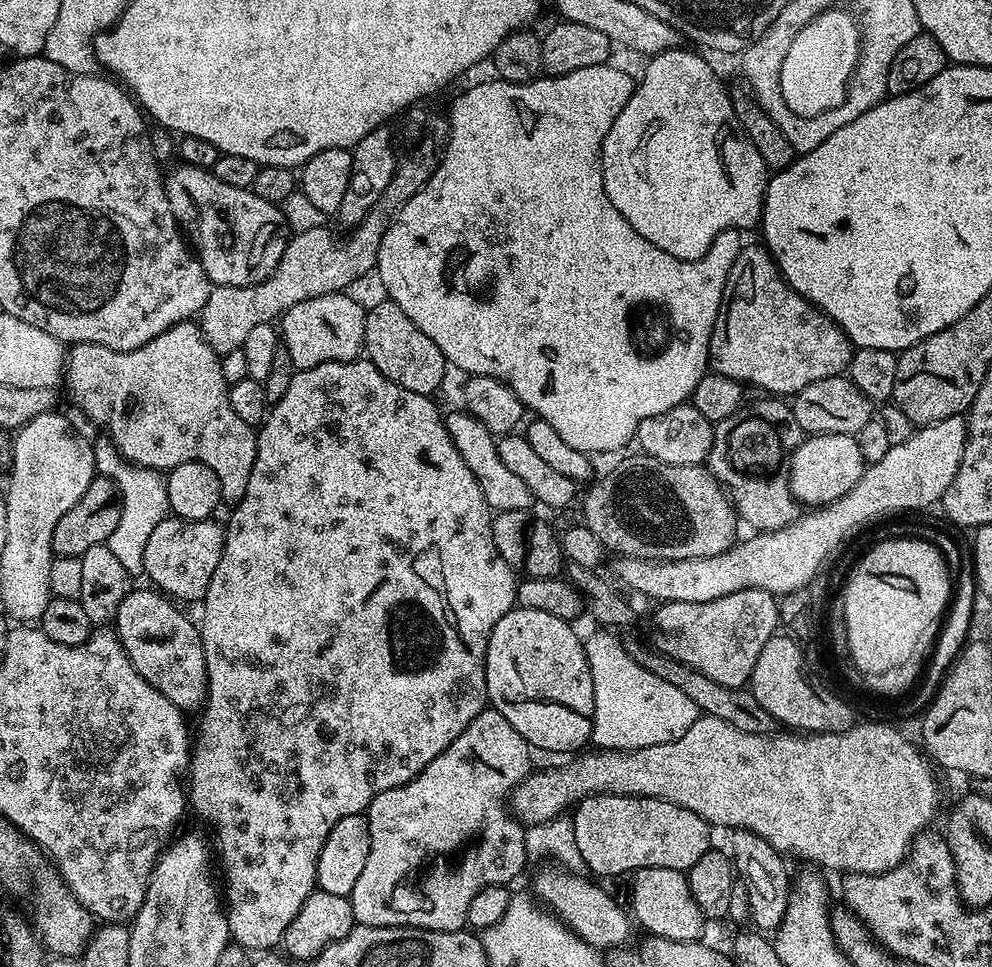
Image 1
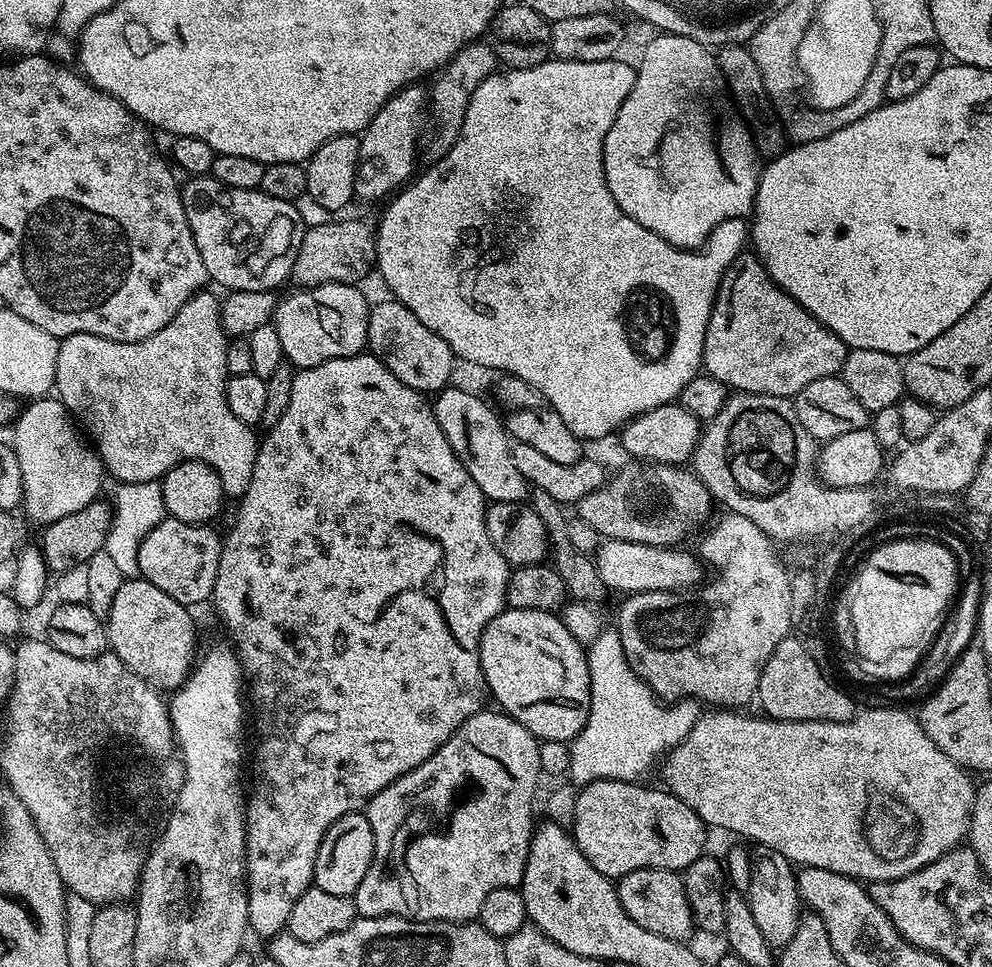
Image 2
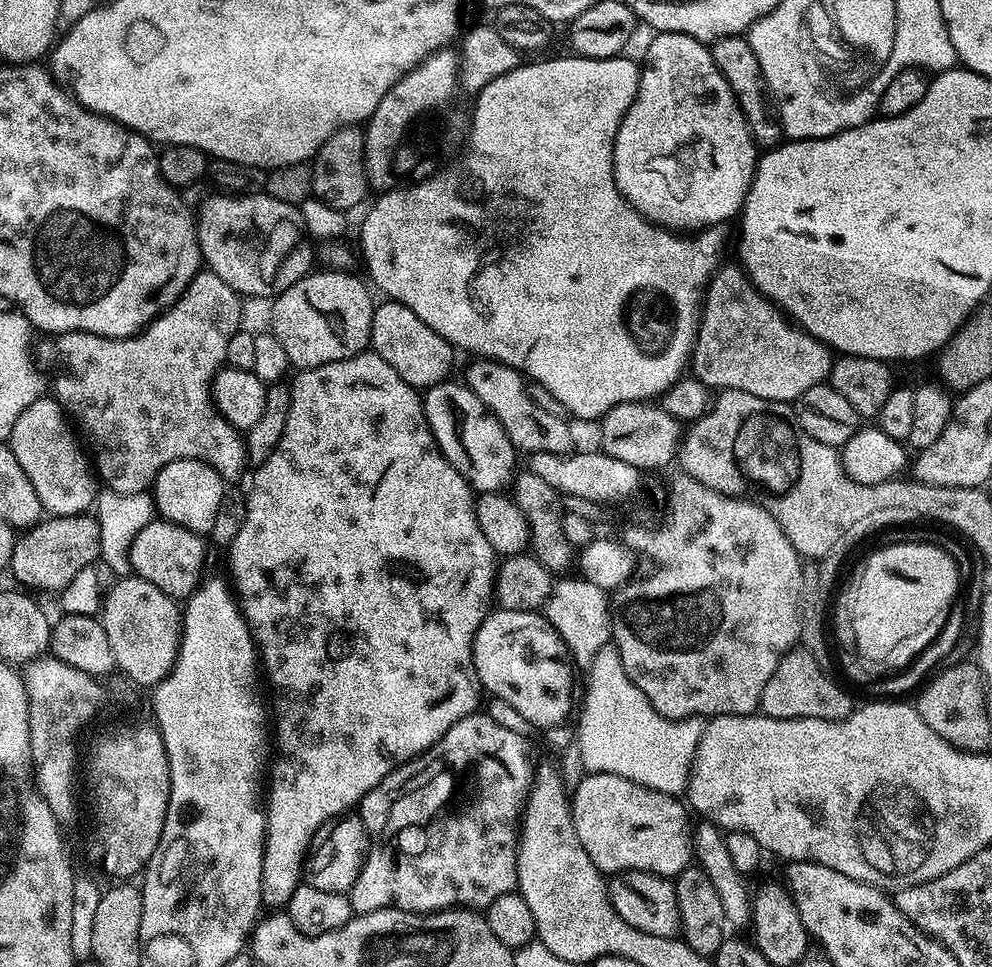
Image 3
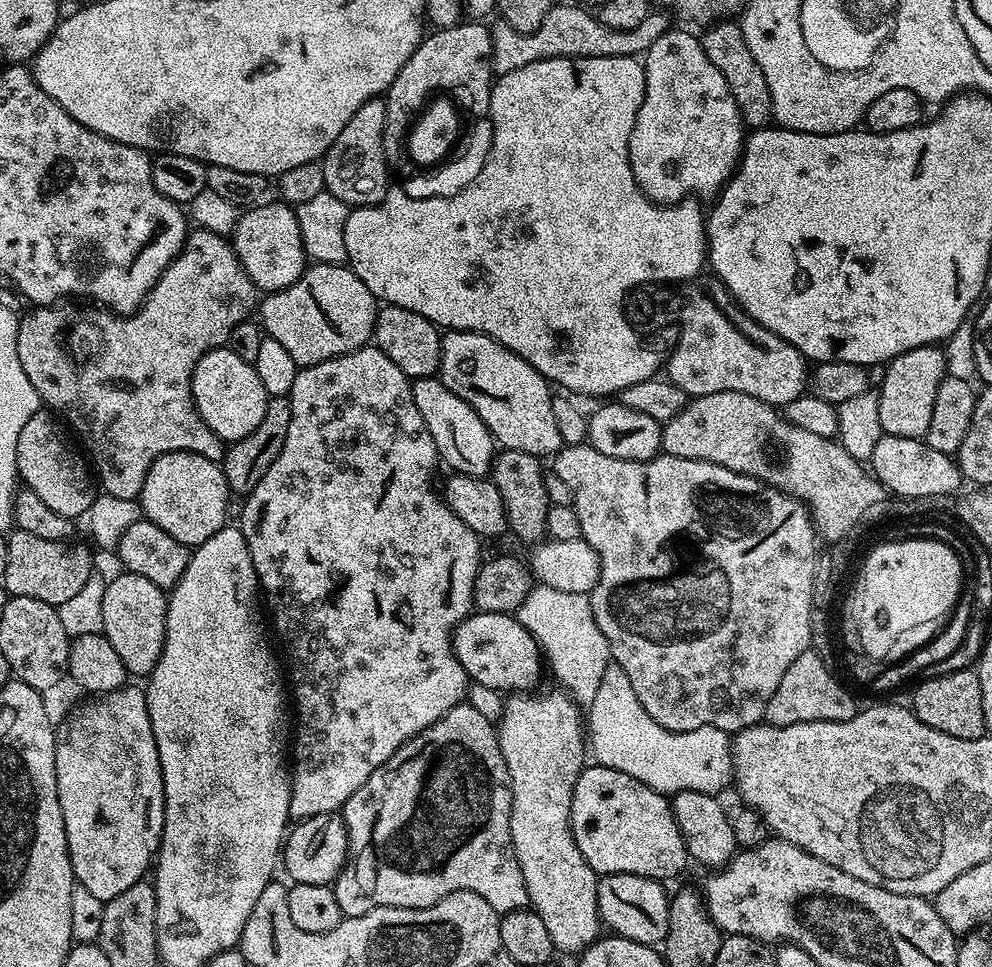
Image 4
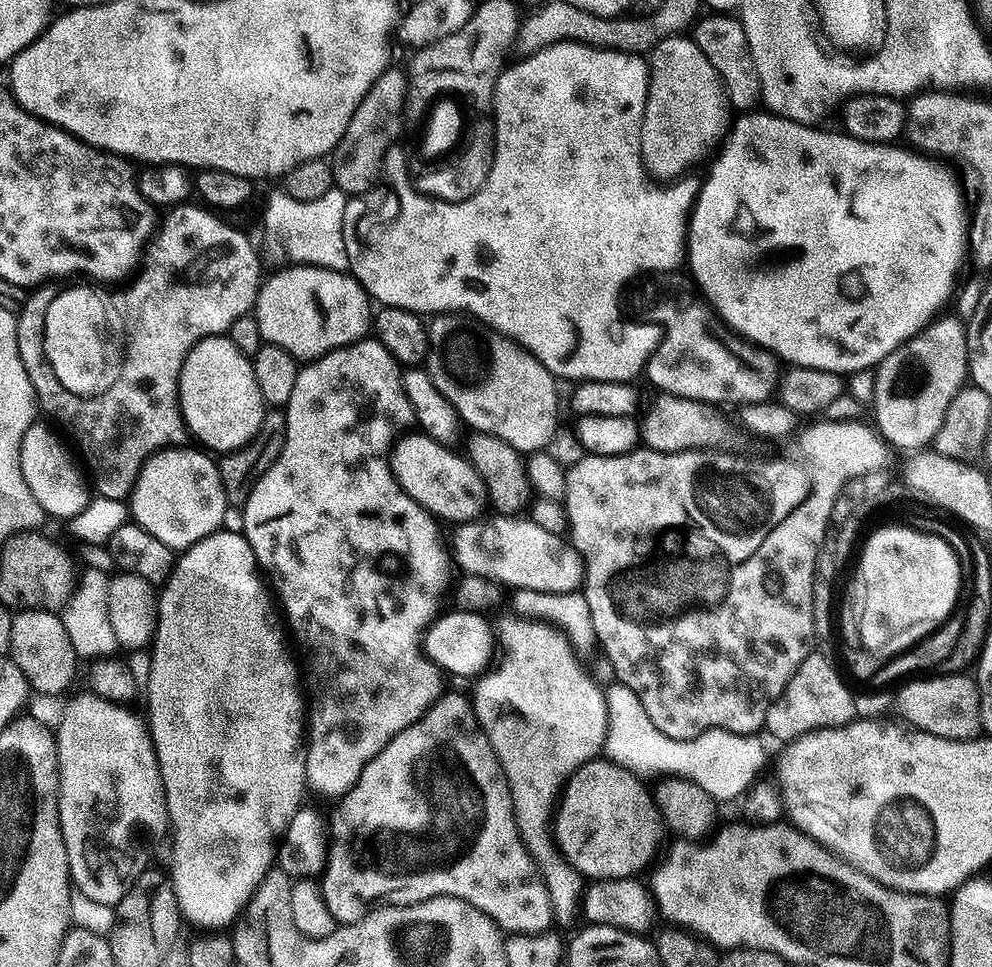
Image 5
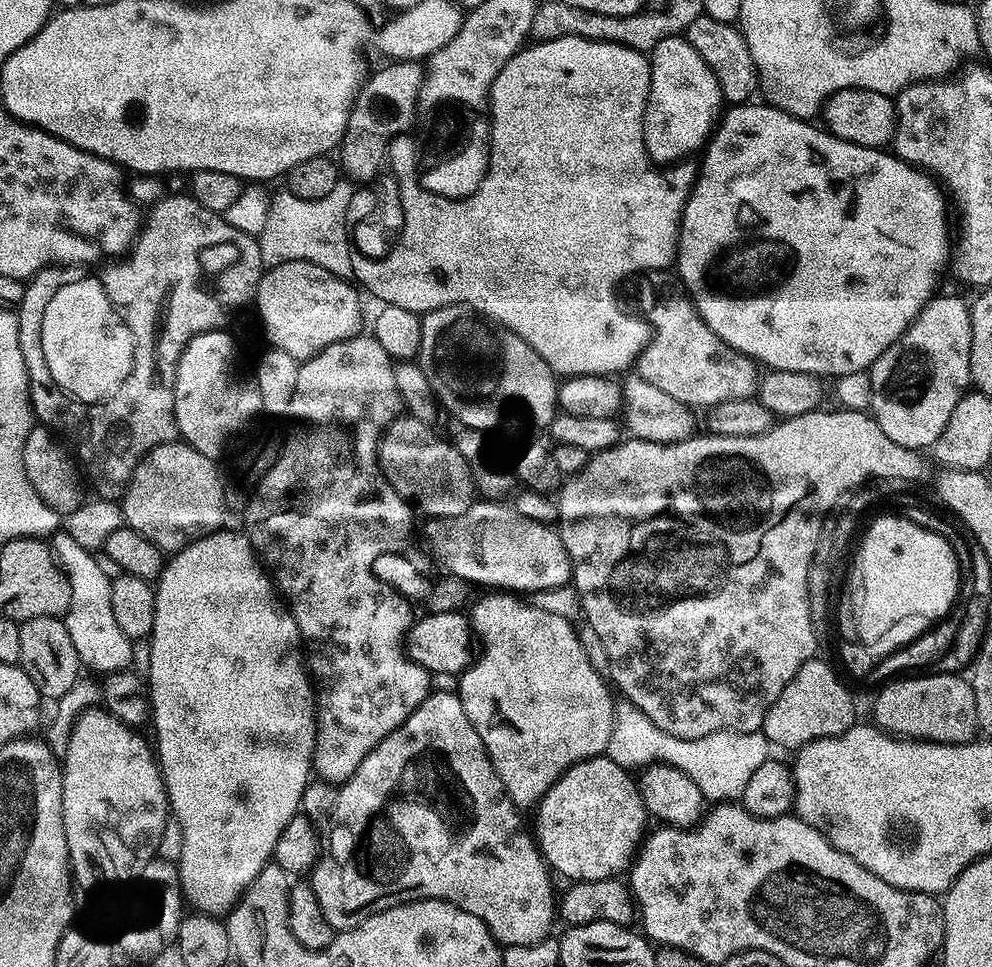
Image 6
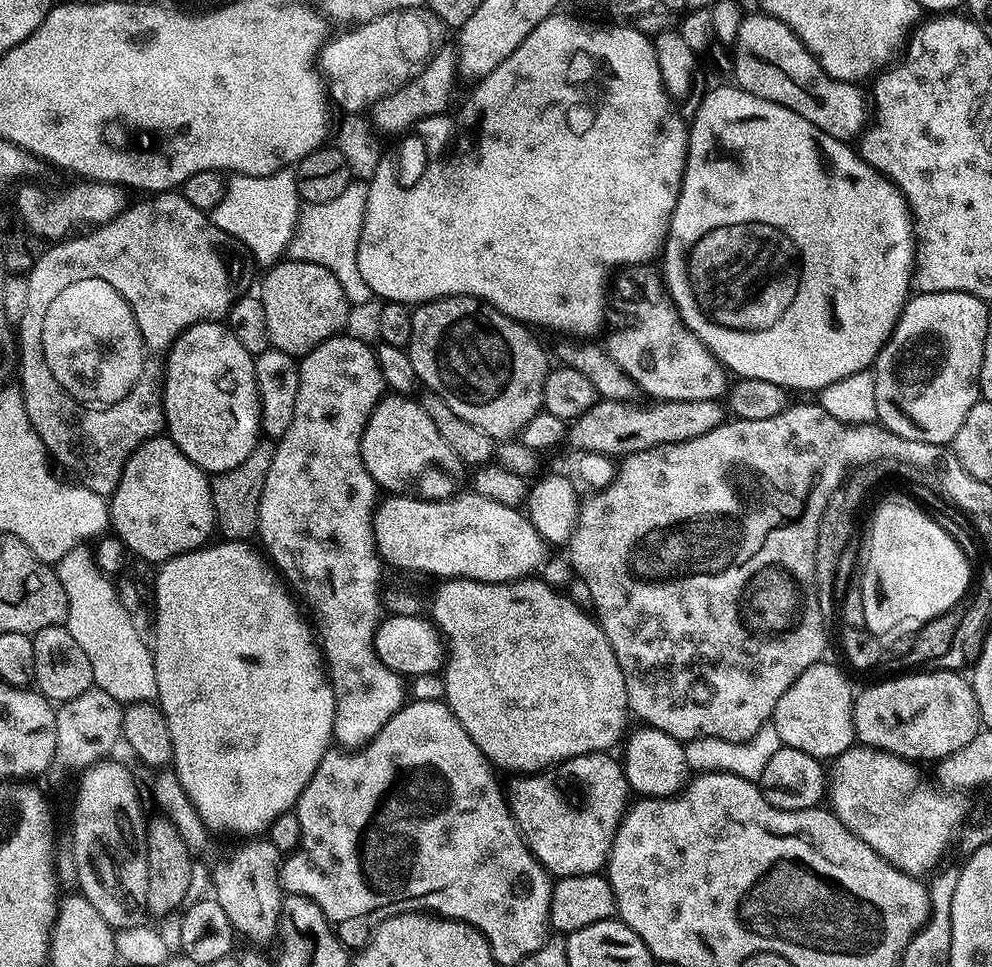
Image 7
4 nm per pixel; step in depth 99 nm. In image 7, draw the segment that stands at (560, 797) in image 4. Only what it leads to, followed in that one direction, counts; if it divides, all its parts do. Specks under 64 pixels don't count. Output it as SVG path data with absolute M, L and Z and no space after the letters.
M448 578L441 584L444 585L437 590L436 597L432 596L430 600L430 619L446 637L446 648L451 656L442 669L442 677L444 676L442 696L449 710L458 718L458 722L466 726L466 734L474 738L478 750L482 750L489 764L497 769L505 768L508 772L520 772L516 774L539 774L560 764L563 760L585 756L591 752L608 752L616 743L617 745L621 743L625 735L624 727L627 726L628 720L630 721L626 686L622 678L622 670L618 666L618 658L614 658L614 650L606 634L589 613L588 617L570 597L559 596L561 594L559 591L540 578L511 580L505 584L487 584L481 580Z

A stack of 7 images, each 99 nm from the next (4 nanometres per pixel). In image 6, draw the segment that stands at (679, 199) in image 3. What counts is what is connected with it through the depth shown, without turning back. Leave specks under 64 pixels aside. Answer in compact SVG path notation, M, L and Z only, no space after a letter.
M677 34L658 42L650 53L650 90L644 111L644 141L646 150L653 164L657 166L670 166L675 162L683 161L691 152L699 153L707 145L714 125L722 115L722 97L718 78L714 78L714 70L702 62L702 54L690 46L690 42L683 35Z

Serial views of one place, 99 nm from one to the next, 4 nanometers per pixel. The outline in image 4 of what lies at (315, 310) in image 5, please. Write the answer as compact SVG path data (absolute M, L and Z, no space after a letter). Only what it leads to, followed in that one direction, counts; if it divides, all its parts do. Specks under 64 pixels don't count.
M317 264L305 267L304 272L290 286L263 297L258 308L258 320L267 339L278 342L294 358L300 368L333 360L365 347L376 331L378 301L371 290L344 264Z

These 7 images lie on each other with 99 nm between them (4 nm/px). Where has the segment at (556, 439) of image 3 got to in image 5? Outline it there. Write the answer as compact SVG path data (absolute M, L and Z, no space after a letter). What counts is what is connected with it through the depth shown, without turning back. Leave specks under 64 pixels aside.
M436 314L427 321L428 329L428 359L426 361L426 371L428 377L434 382L436 389L441 392L445 398L451 400L456 413L460 415L461 421L465 425L468 424L472 430L476 432L485 432L487 436L497 436L502 438L502 442L506 442L510 446L514 446L514 450L518 450L522 454L533 454L542 452L547 449L550 438L554 438L558 421L556 415L560 412L560 400L556 397L557 377L552 375L550 370L546 370L546 366L542 366L542 362L538 362L538 358L534 358L534 354L530 354L521 344L515 344L508 336L503 336L500 332L496 332L493 328L489 328L487 324L477 322L475 319L469 318L464 314Z

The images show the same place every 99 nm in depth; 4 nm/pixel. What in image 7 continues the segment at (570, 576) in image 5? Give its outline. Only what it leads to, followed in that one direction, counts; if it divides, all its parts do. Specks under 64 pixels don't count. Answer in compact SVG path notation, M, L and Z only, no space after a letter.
M471 490L461 491L459 494L451 496L449 500L421 500L418 496L401 496L399 494L392 494L384 499L379 501L376 515L372 519L372 533L376 538L377 553L385 565L393 564L394 567L405 568L408 572L425 572L428 576L481 580L487 584L505 584L511 580L523 580L539 573L545 567L546 553L544 554L544 548L546 549L546 541L540 537L538 530L534 530L534 526L528 521L527 515L520 508L502 506L502 502L494 502L490 498L482 498Z

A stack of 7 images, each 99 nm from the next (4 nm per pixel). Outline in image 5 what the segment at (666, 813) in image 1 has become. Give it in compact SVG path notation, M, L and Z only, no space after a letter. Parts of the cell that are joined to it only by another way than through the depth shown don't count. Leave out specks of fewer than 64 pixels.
M597 758L586 762L564 785L554 812L556 844L570 866L574 866L589 881L627 880L640 874L636 872L642 871L644 867L647 869L657 859L661 851L660 843L666 837L666 829L656 809L655 795L644 784L647 783L641 777L618 766L613 760Z

